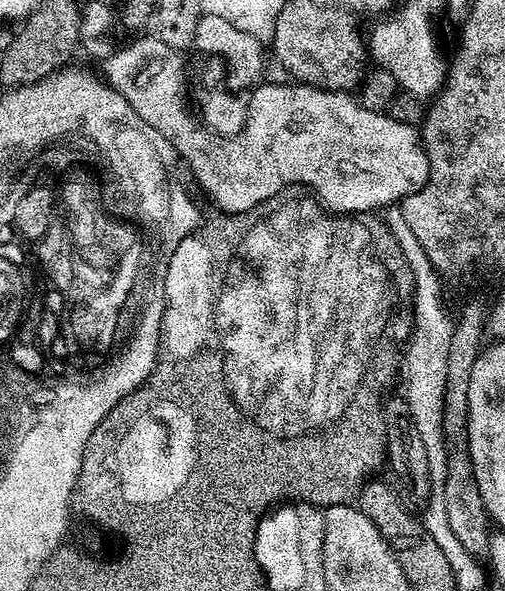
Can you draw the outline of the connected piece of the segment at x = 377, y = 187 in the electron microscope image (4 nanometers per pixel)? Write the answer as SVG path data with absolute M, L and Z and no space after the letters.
M149 33L144 39L137 39L128 47L120 46L108 59L102 60L103 71L101 70L101 75L114 91L121 93L121 97L125 97L125 101L129 101L129 105L133 105L133 109L137 113L137 117L141 117L141 121L145 121L150 127L157 129L157 133L161 133L161 137L165 137L165 141L169 141L176 156L180 160L184 159L183 163L193 176L194 181L196 179L203 186L205 194L211 195L212 201L216 203L215 207L220 212L226 212L229 215L245 213L254 209L255 206L261 205L269 197L286 192L288 189L300 187L314 192L324 208L332 213L375 213L379 211L378 207L386 209L398 204L406 195L420 191L427 184L429 161L421 142L420 132L414 126L402 124L401 121L391 118L390 114L365 109L354 94L346 91L326 91L320 87L309 87L306 83L298 81L286 81L287 83L263 81L250 92L248 119L243 131L234 137L224 137L212 133L195 115L191 116L191 111L187 108L187 71L183 68L182 57L184 56L178 50L165 45L165 42L159 40L155 33Z

